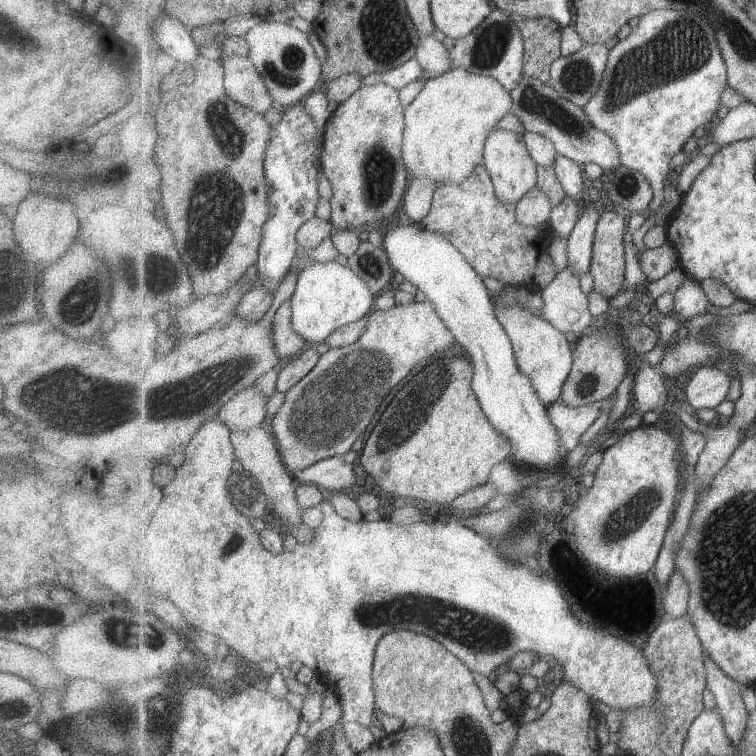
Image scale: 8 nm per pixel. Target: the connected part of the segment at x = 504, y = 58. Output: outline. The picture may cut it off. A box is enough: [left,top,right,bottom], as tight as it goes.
[442,5,524,92]

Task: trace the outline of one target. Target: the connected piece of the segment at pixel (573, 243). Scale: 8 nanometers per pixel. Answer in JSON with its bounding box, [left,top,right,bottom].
[568,204,602,278]

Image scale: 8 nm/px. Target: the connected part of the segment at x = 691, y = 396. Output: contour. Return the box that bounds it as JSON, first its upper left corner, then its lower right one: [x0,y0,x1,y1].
[686,367,735,408]

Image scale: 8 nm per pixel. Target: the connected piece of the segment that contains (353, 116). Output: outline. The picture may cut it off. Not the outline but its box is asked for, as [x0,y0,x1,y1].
[322,83,411,230]

